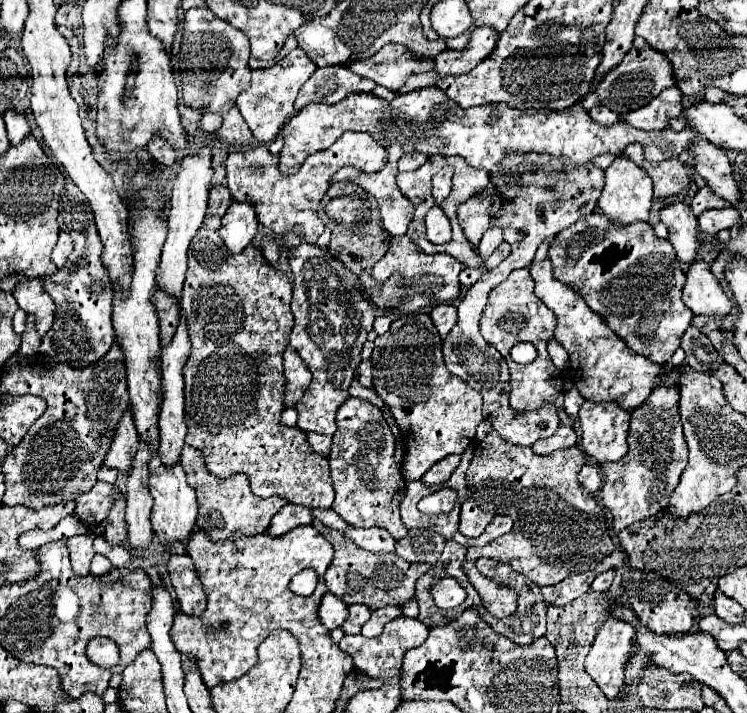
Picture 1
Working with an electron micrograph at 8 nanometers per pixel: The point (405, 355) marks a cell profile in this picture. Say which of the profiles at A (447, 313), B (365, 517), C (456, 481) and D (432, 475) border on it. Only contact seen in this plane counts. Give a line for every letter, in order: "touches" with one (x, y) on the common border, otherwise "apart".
A: touches (434, 326)
B: touches (401, 472)
C: touches (465, 448)
D: touches (438, 461)

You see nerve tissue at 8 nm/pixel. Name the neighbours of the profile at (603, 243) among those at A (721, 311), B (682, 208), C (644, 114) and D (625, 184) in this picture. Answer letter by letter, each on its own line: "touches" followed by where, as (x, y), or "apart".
A: touches (682, 299)
B: touches (674, 250)
C: apart
D: touches (616, 224)

